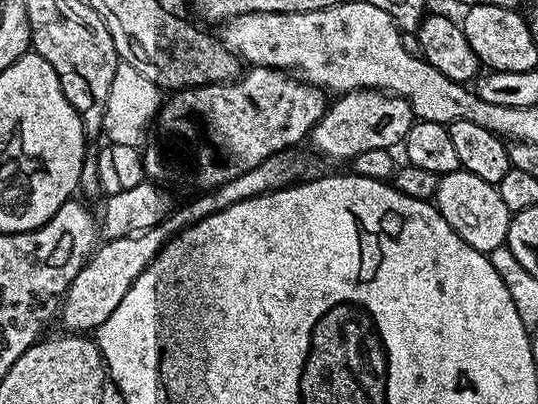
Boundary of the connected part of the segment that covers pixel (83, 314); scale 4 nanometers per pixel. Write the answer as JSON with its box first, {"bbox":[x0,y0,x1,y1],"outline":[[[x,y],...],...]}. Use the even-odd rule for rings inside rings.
{"bbox":[60,146,323,334],"outline":[[[295,146],[286,148],[282,152],[272,154],[260,162],[260,166],[252,166],[252,170],[244,170],[236,178],[224,182],[218,188],[203,191],[202,196],[187,202],[183,208],[175,207],[165,220],[161,220],[156,226],[152,226],[146,232],[140,232],[132,236],[116,236],[99,243],[90,253],[86,265],[76,274],[74,281],[65,296],[60,300],[60,312],[62,308],[62,324],[67,333],[90,334],[101,324],[108,322],[112,310],[120,306],[124,294],[132,286],[143,270],[158,256],[158,251],[166,245],[170,237],[178,235],[183,228],[194,224],[197,220],[208,218],[212,214],[222,212],[228,206],[234,206],[236,202],[244,202],[253,196],[263,196],[265,192],[275,192],[281,188],[288,188],[291,184],[317,180],[323,175],[323,157],[307,150],[305,147]]]}

